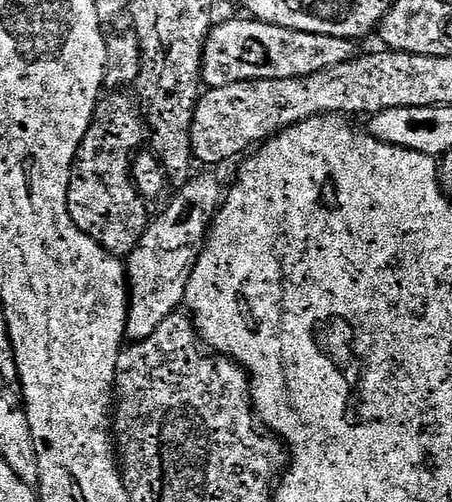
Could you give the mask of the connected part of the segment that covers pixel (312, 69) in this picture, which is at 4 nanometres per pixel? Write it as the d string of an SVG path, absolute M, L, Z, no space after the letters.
M253 17L241 18L230 19L227 23L219 22L210 28L206 45L200 51L203 84L224 81L225 85L236 85L269 79L301 81L309 75L310 78L317 77L321 71L330 71L352 57L351 40L293 31L287 27L261 23Z

